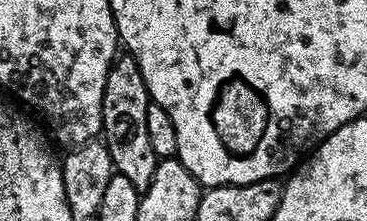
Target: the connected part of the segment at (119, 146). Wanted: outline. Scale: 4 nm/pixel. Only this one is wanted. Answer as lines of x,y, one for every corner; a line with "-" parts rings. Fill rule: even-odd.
129,55
116,56
105,79
101,140
109,151
112,166
140,191
153,183
153,171
157,171
161,160
149,143
149,130
145,123
145,111
151,104
151,96
147,94
145,79
139,73
137,63

